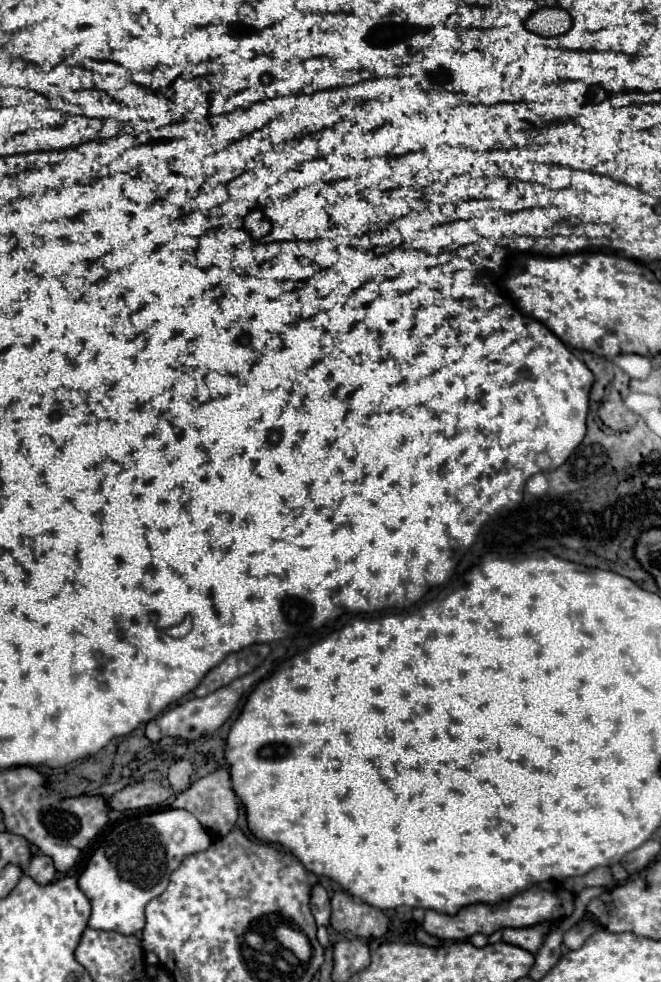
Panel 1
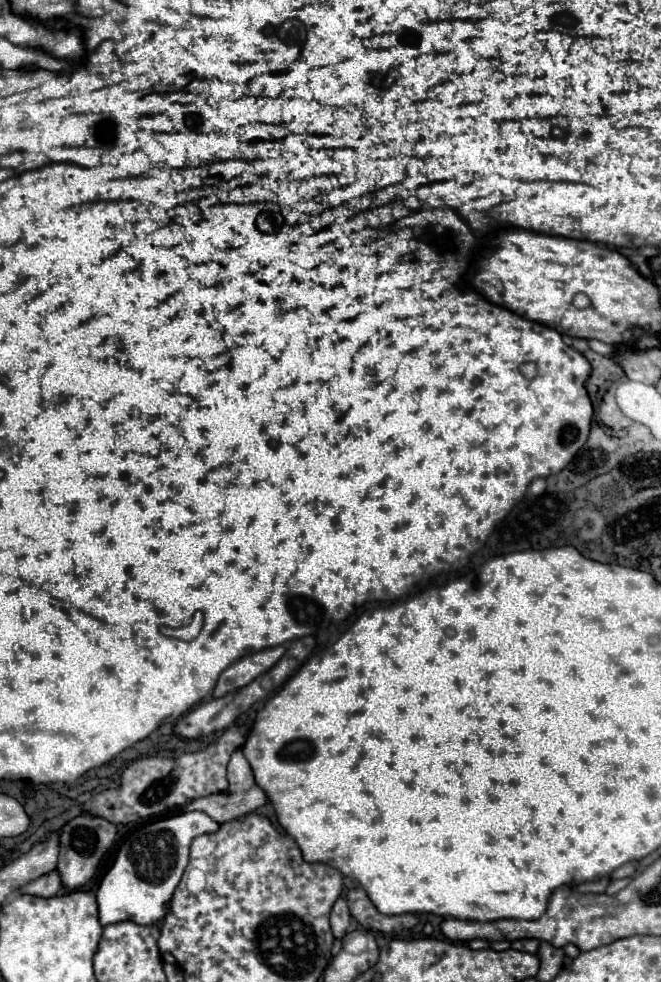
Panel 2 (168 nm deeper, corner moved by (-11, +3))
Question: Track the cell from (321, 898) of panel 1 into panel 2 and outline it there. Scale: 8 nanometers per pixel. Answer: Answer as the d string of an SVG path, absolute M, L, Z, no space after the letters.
M337 899L337 903L333 905L333 911L331 911L331 929L333 929L333 935L337 939L341 939L349 927L349 907L343 899Z

